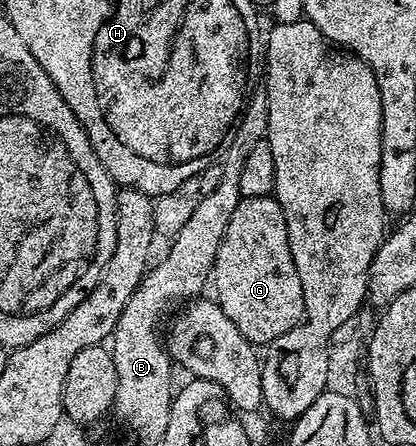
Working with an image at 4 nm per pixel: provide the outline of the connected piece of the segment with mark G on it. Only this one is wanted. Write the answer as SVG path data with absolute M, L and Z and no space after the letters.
M274 196L239 200L215 256L213 285L214 281L214 300L233 319L237 331L256 346L270 345L277 335L285 335L304 320L301 279L293 263L285 215Z

